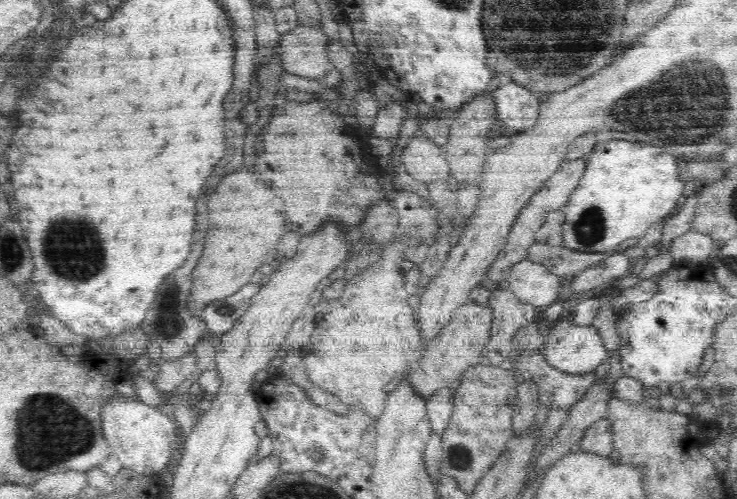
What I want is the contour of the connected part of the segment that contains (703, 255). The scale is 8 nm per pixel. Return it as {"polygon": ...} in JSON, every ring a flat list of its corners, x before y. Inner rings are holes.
{"polygon":[[691,231,670,242,670,254,674,267,692,267,710,265,710,254,719,246,708,235]]}

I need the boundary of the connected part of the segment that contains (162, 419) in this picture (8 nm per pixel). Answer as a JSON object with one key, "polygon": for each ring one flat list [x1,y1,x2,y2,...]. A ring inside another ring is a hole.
{"polygon":[[114,396,101,408,102,430,104,438,108,441,112,456,122,464,124,470,138,473,143,476,160,476,162,470,170,467,172,445,176,442,175,422,162,414,160,409,140,402,135,397]]}

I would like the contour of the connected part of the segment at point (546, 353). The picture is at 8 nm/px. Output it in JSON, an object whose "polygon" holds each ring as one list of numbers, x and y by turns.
{"polygon":[[569,314,559,323,545,324,545,344,541,351,546,362,556,371,578,376,590,375,608,358,598,331,589,322,573,324]]}

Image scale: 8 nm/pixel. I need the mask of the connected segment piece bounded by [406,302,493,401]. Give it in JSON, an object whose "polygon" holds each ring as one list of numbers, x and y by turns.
{"polygon":[[472,302,461,305,441,333,426,344,422,357,408,369,410,374,406,381,412,390,427,401,437,390,450,387,459,380,467,372,468,366,479,364,481,352,491,335,492,321,490,306,482,307]]}

